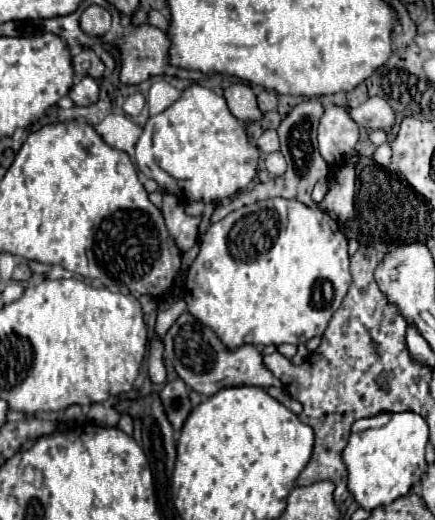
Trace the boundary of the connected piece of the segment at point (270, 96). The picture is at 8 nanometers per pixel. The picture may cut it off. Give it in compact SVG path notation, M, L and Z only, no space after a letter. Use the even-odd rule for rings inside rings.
M261 91L257 95L257 103L259 103L259 109L263 113L273 111L273 109L277 109L277 93L273 93L273 91Z

